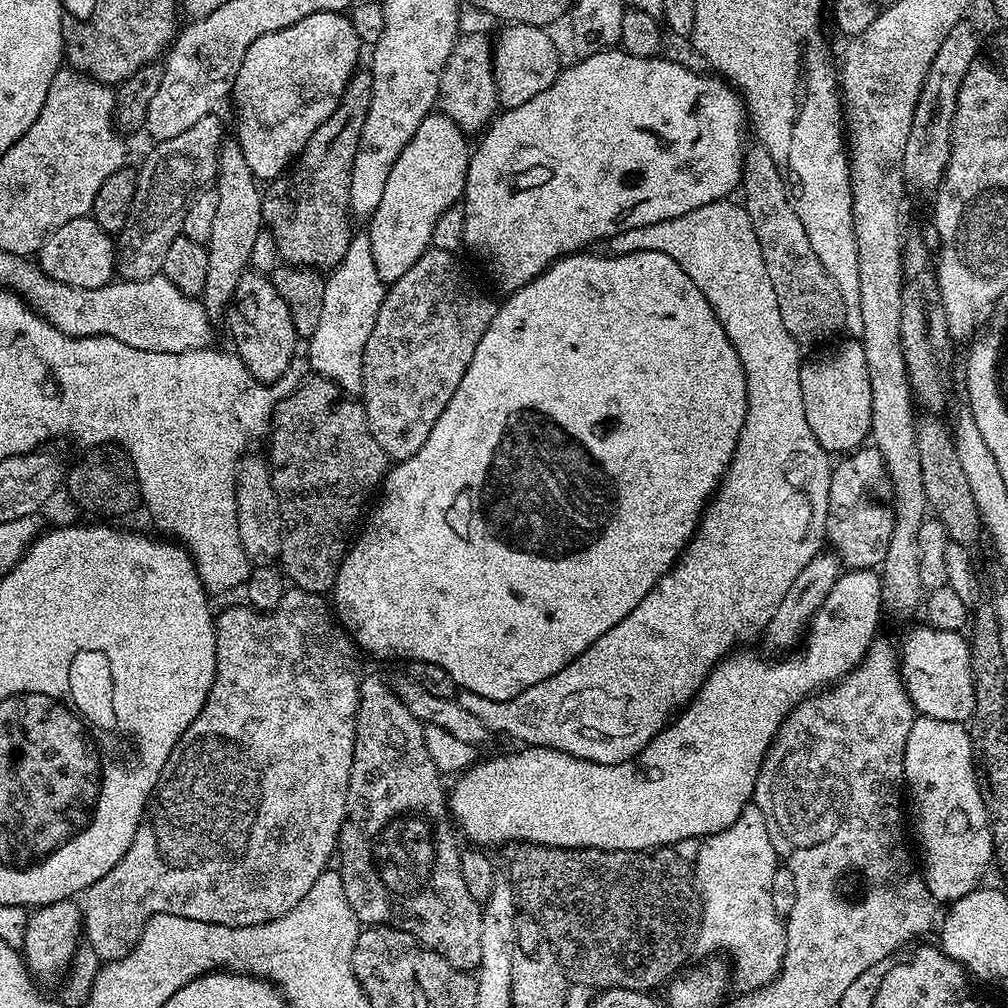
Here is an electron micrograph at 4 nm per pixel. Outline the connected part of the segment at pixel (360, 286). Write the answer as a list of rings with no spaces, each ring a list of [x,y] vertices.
[[[357,229],[342,263],[334,268],[325,279],[321,321],[314,334],[308,338],[307,353],[311,369],[317,374],[334,381],[349,394],[363,391],[362,357],[366,341],[374,330],[382,302],[387,292],[386,282],[378,274],[374,264],[373,250],[369,234],[365,229]]]

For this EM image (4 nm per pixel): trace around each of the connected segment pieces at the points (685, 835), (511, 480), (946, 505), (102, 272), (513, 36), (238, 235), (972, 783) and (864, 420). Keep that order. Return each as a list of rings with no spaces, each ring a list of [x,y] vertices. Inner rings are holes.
[[[858,568],[845,571],[838,578],[834,590],[826,598],[824,605],[812,616],[812,623],[807,625],[806,639],[799,650],[793,651],[785,660],[759,660],[752,652],[733,651],[731,654],[719,660],[711,672],[697,690],[695,696],[680,709],[678,715],[664,729],[649,742],[642,751],[635,753],[634,758],[621,760],[619,762],[601,762],[599,760],[583,760],[577,756],[558,750],[557,748],[540,748],[537,746],[520,746],[517,752],[509,756],[492,756],[489,760],[481,759],[463,770],[461,779],[456,785],[451,785],[448,796],[448,810],[455,827],[461,833],[469,836],[471,843],[476,846],[488,846],[484,844],[504,844],[507,840],[516,840],[525,844],[545,844],[551,848],[601,848],[602,850],[634,850],[635,852],[647,852],[650,848],[666,848],[669,846],[680,846],[683,840],[692,840],[695,836],[707,838],[715,836],[716,833],[726,830],[726,826],[733,824],[742,814],[747,804],[753,803],[756,795],[756,783],[762,762],[766,758],[772,741],[780,732],[789,712],[796,705],[801,704],[809,696],[833,685],[841,676],[845,676],[851,668],[856,667],[872,641],[877,639],[876,627],[880,622],[876,619],[876,607],[882,604],[882,596],[878,591],[878,580],[875,575],[870,574],[867,568]]]
[[[582,251],[582,252],[578,252],[578,253],[575,253],[575,254],[573,254],[573,255],[571,255],[571,256],[563,256],[563,257],[562,257],[562,259],[560,259],[560,260],[556,260],[556,261],[555,261],[555,262],[553,262],[553,263],[552,263],[552,265],[550,265],[550,266],[549,266],[549,268],[547,268],[547,270],[546,270],[546,271],[545,271],[545,272],[543,272],[543,273],[542,273],[542,274],[538,274],[538,278],[534,278],[534,279],[533,279],[533,280],[531,280],[531,281],[530,281],[530,283],[528,283],[528,284],[527,284],[527,285],[526,285],[526,286],[522,286],[522,287],[521,287],[521,288],[520,288],[520,289],[518,289],[518,290],[517,290],[517,292],[513,292],[513,293],[511,293],[511,295],[509,295],[509,296],[508,296],[508,297],[507,297],[507,299],[505,299],[505,300],[508,300],[508,301],[506,301],[506,302],[505,302],[505,304],[503,304],[503,303],[501,303],[501,304],[500,304],[500,305],[499,305],[499,307],[497,307],[497,310],[496,310],[496,313],[495,313],[495,314],[494,314],[494,318],[493,318],[493,319],[492,319],[492,321],[491,321],[491,322],[490,322],[490,326],[489,326],[489,327],[488,327],[488,329],[487,329],[487,330],[486,330],[486,334],[482,334],[482,342],[478,342],[478,350],[474,350],[474,358],[473,358],[473,359],[472,359],[472,361],[471,361],[471,362],[470,362],[470,366],[469,366],[469,367],[468,367],[468,369],[467,369],[467,370],[466,370],[466,374],[462,374],[462,382],[458,382],[458,390],[454,390],[454,394],[453,394],[453,395],[452,395],[452,397],[451,397],[451,398],[450,398],[450,402],[449,402],[449,403],[448,403],[448,405],[447,405],[447,406],[446,406],[446,410],[442,410],[442,418],[438,418],[438,422],[434,422],[434,430],[430,430],[430,438],[426,438],[426,446],[422,446],[422,450],[418,450],[418,454],[414,454],[414,455],[413,455],[413,456],[411,456],[411,457],[410,457],[410,458],[406,458],[406,459],[405,459],[405,460],[401,460],[401,461],[399,461],[399,462],[396,462],[396,463],[393,463],[393,464],[392,464],[392,465],[391,465],[391,467],[389,467],[389,469],[388,469],[388,471],[387,471],[387,473],[386,473],[386,475],[385,475],[385,477],[384,477],[384,479],[383,479],[383,481],[382,481],[382,491],[381,491],[381,492],[380,492],[380,493],[379,493],[379,496],[380,496],[380,495],[381,495],[381,496],[380,496],[380,505],[378,505],[378,506],[377,506],[377,508],[376,508],[376,509],[374,509],[374,510],[373,510],[373,512],[372,512],[372,520],[368,520],[368,519],[365,519],[365,520],[364,520],[364,521],[363,521],[363,524],[362,524],[362,527],[361,527],[361,528],[360,528],[360,529],[359,529],[359,532],[358,532],[358,535],[357,535],[357,536],[356,536],[356,537],[355,537],[355,539],[353,539],[353,540],[352,540],[352,541],[351,541],[351,544],[350,544],[350,547],[349,547],[349,549],[348,549],[348,551],[347,551],[347,552],[345,552],[345,553],[344,553],[344,558],[343,558],[343,560],[341,560],[341,561],[340,561],[340,569],[339,569],[339,570],[338,570],[338,574],[337,574],[337,575],[336,575],[336,582],[335,582],[335,585],[334,585],[334,593],[335,593],[335,592],[336,592],[336,604],[335,604],[335,600],[334,600],[334,616],[335,616],[335,619],[336,619],[336,620],[337,620],[337,621],[338,621],[338,623],[339,623],[339,625],[340,625],[340,627],[341,627],[341,628],[343,628],[343,629],[344,629],[344,631],[345,631],[345,632],[347,632],[347,633],[348,633],[348,635],[349,635],[349,636],[351,636],[351,637],[352,637],[352,642],[353,642],[353,644],[355,644],[355,645],[356,645],[356,647],[357,647],[357,649],[360,649],[360,650],[363,650],[363,651],[364,651],[364,648],[365,648],[365,650],[366,650],[366,651],[368,651],[368,652],[373,652],[373,654],[374,654],[374,655],[376,655],[376,656],[401,656],[401,658],[402,658],[402,660],[401,660],[401,661],[404,661],[404,662],[407,662],[407,661],[409,661],[409,660],[411,660],[411,659],[413,659],[413,660],[421,660],[421,661],[422,661],[422,662],[434,662],[434,663],[435,663],[435,664],[437,664],[437,665],[438,665],[438,666],[442,666],[442,670],[446,670],[446,674],[450,674],[450,678],[454,678],[454,682],[455,682],[455,683],[456,683],[456,687],[457,687],[457,689],[460,689],[460,690],[463,690],[463,691],[466,691],[466,692],[473,692],[473,693],[474,693],[474,694],[478,694],[478,695],[479,695],[479,696],[481,696],[481,697],[482,697],[482,698],[494,698],[494,699],[495,699],[495,700],[509,700],[509,699],[510,699],[510,698],[514,698],[514,697],[515,697],[515,696],[520,696],[520,695],[521,695],[521,694],[522,694],[522,690],[529,690],[529,688],[530,688],[530,686],[534,686],[534,685],[535,685],[535,684],[537,684],[537,683],[538,683],[538,682],[542,682],[542,681],[543,681],[543,680],[545,680],[545,679],[546,679],[546,678],[550,678],[550,677],[551,677],[551,676],[553,676],[553,675],[554,675],[554,674],[558,674],[558,670],[562,670],[562,669],[563,669],[563,668],[564,668],[564,667],[565,667],[565,666],[566,666],[566,665],[567,665],[567,664],[569,664],[569,663],[570,663],[570,662],[574,662],[574,658],[578,658],[578,654],[582,654],[582,653],[583,653],[583,652],[585,652],[585,651],[586,651],[586,649],[587,649],[587,648],[588,648],[588,647],[589,647],[589,646],[591,646],[591,645],[592,645],[592,644],[593,644],[593,643],[594,643],[594,642],[598,642],[598,638],[602,638],[602,634],[606,634],[606,630],[610,630],[610,629],[611,629],[611,628],[613,628],[613,627],[614,627],[614,626],[618,626],[618,622],[622,622],[622,618],[626,618],[626,614],[630,614],[630,610],[634,610],[634,606],[638,606],[638,602],[642,602],[642,598],[646,598],[646,594],[650,594],[650,590],[651,590],[651,589],[652,589],[652,587],[653,587],[653,586],[655,586],[655,584],[656,584],[656,583],[657,583],[657,582],[659,582],[659,580],[661,580],[661,579],[662,579],[662,578],[663,578],[663,577],[664,577],[664,575],[666,575],[666,573],[668,573],[668,572],[670,572],[670,571],[671,571],[671,570],[672,570],[672,568],[673,568],[673,567],[674,567],[674,565],[676,565],[676,562],[677,562],[677,560],[679,560],[679,558],[680,558],[680,556],[681,556],[681,555],[682,555],[682,554],[683,554],[683,553],[684,553],[684,547],[685,547],[685,546],[686,546],[686,545],[687,545],[687,544],[688,544],[688,543],[690,543],[690,542],[691,542],[691,541],[692,541],[692,537],[693,537],[693,536],[695,536],[695,534],[696,534],[696,528],[697,528],[697,527],[698,527],[698,525],[700,525],[700,518],[701,518],[701,516],[703,516],[703,514],[704,514],[704,509],[705,509],[705,508],[707,508],[707,507],[708,507],[708,502],[709,502],[709,500],[711,500],[711,499],[712,499],[712,497],[713,497],[713,495],[714,495],[714,493],[715,493],[715,491],[716,491],[716,489],[717,489],[717,488],[719,488],[719,486],[720,486],[720,481],[721,481],[721,480],[723,480],[723,479],[724,479],[724,471],[725,471],[725,470],[727,470],[727,469],[728,469],[728,463],[729,463],[729,462],[731,462],[731,460],[732,460],[732,455],[733,455],[733,454],[734,454],[734,450],[735,450],[735,449],[736,449],[736,447],[737,447],[737,446],[738,446],[738,438],[739,438],[739,437],[740,437],[740,435],[741,435],[741,434],[742,434],[742,422],[746,422],[746,410],[747,410],[747,409],[748,409],[748,387],[747,387],[747,386],[746,386],[746,374],[745,374],[745,373],[744,373],[744,367],[743,367],[743,366],[742,366],[742,362],[741,362],[741,361],[740,361],[740,359],[739,359],[739,358],[738,358],[738,350],[734,350],[734,346],[733,346],[733,345],[732,345],[732,343],[731,343],[731,342],[730,342],[730,338],[729,338],[729,337],[728,337],[728,335],[727,335],[727,334],[726,334],[726,330],[725,330],[725,329],[724,329],[724,327],[723,327],[723,326],[722,326],[722,322],[718,322],[718,318],[717,318],[717,317],[716,317],[716,311],[714,311],[714,309],[712,309],[712,307],[711,307],[711,306],[710,306],[710,302],[709,302],[709,301],[708,301],[708,299],[707,299],[707,298],[706,298],[706,294],[702,294],[702,290],[698,290],[698,286],[694,286],[694,282],[693,282],[693,281],[692,281],[692,279],[691,279],[691,278],[690,278],[690,274],[686,274],[686,270],[682,270],[682,266],[678,266],[678,262],[674,262],[674,258],[670,258],[670,257],[669,257],[669,256],[667,256],[667,255],[666,255],[666,254],[658,254],[658,253],[657,253],[657,252],[631,252],[631,253],[630,253],[630,254],[626,254],[626,255],[625,255],[625,256],[617,256],[617,255],[615,255],[615,254],[607,254],[607,255],[608,255],[608,256],[588,256],[588,255],[589,255],[589,253],[588,253],[588,252],[587,252],[587,251]]]
[[[924,414],[916,422],[916,445],[918,446],[918,462],[922,466],[922,486],[926,490],[931,511],[936,512],[939,527],[948,532],[948,539],[953,544],[961,544],[971,549],[972,544],[982,540],[982,525],[978,506],[974,506],[974,494],[970,494],[970,482],[962,470],[962,462],[958,462],[958,450],[952,440],[949,425],[939,420],[939,415]]]
[[[91,215],[79,216],[66,226],[58,226],[44,240],[38,253],[41,270],[58,282],[66,282],[70,286],[97,288],[113,283],[116,272],[116,246],[113,237],[98,226]]]
[[[509,23],[500,32],[500,41],[494,44],[494,71],[496,74],[496,99],[501,109],[522,106],[534,94],[542,94],[560,77],[562,63],[556,44],[539,24]]]
[[[235,138],[225,139],[220,149],[220,165],[216,171],[214,187],[218,194],[218,210],[214,213],[214,230],[210,230],[208,269],[202,303],[209,316],[219,317],[220,312],[231,305],[242,274],[250,268],[250,250],[264,224],[262,214],[262,188],[255,174],[246,166],[246,154],[242,154],[240,143]]]
[[[917,715],[914,726],[910,726],[910,738],[906,738],[906,754],[904,755],[904,782],[906,796],[912,799],[912,812],[916,815],[916,836],[924,847],[924,864],[922,860],[922,875],[930,894],[937,902],[951,902],[970,894],[974,889],[981,887],[984,875],[988,867],[994,864],[992,855],[992,839],[990,838],[990,826],[986,822],[986,810],[982,806],[982,794],[978,794],[978,782],[976,781],[976,767],[972,765],[972,747],[968,737],[967,727],[963,723],[954,720],[939,720],[929,716]]]
[[[848,339],[852,340],[842,342],[810,360],[805,359],[800,368],[799,385],[802,386],[803,409],[806,410],[812,436],[830,454],[855,451],[865,443],[872,428],[873,398],[870,395],[870,378],[866,368],[864,345],[857,339]]]

